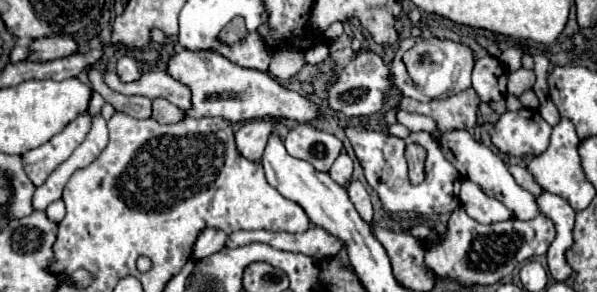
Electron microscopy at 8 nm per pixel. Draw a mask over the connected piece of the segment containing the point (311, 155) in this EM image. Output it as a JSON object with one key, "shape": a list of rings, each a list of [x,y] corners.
{"shape":[[[298,123],[284,139],[286,151],[292,157],[312,163],[318,171],[330,171],[336,157],[342,153],[342,141],[332,133],[314,129],[310,123]]]}

